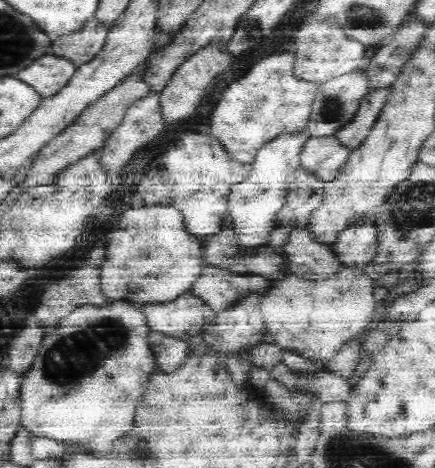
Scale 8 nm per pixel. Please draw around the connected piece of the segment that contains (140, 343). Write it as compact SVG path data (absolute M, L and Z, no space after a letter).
M117 300L109 306L81 306L73 310L51 334L45 334L32 370L21 380L21 427L37 436L54 438L74 446L83 446L79 442L85 442L83 448L91 452L113 452L111 444L135 428L133 412L157 370L157 355L149 341L149 334L153 331L148 323L144 307L139 308L125 300Z

